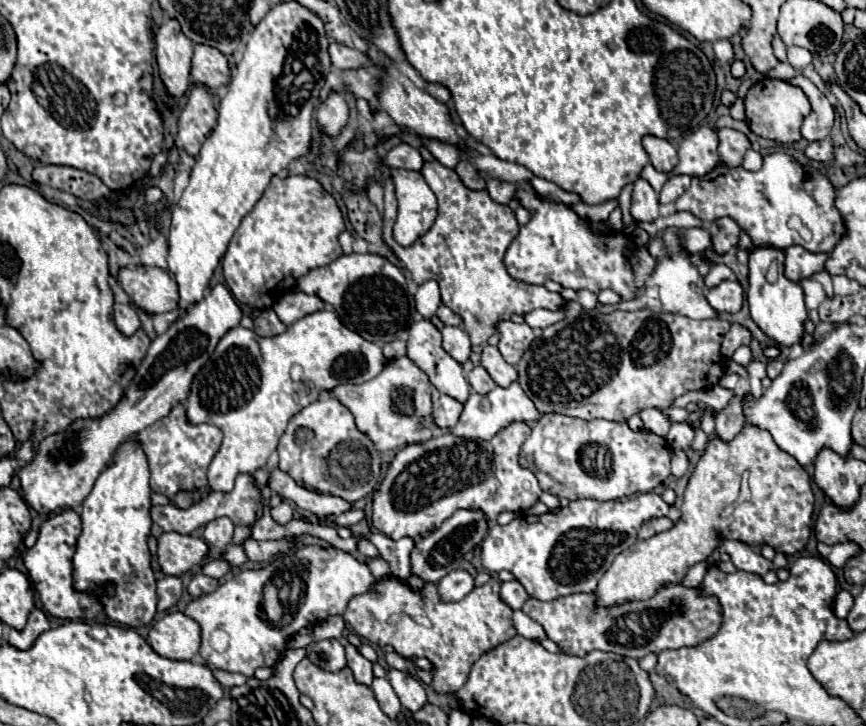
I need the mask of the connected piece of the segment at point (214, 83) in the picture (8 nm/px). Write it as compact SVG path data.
M196 44L192 58L192 80L194 84L204 84L212 90L226 88L232 80L232 70L226 56L212 46Z

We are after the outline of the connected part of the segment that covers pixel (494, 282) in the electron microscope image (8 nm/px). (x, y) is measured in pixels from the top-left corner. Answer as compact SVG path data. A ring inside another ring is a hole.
M438 160L424 162L422 176L430 190L438 198L438 216L432 228L416 240L416 244L400 246L392 236L396 222L394 186L388 180L384 184L384 242L394 250L404 266L410 268L416 284L436 280L440 284L442 302L462 318L464 330L470 334L474 346L486 344L496 332L496 320L510 320L512 314L528 314L536 308L560 310L564 300L556 292L548 292L544 286L516 280L508 274L504 264L504 252L508 244L518 236L518 222L508 206L490 200L488 192L468 190L454 170L444 168Z

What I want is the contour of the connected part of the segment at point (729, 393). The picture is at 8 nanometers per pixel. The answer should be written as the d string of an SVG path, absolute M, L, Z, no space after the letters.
M712 386L710 390L704 390L704 392L690 392L690 394L684 394L680 398L676 398L672 402L672 406L680 406L680 408L686 408L686 404L690 402L700 402L704 400L708 406L712 406L714 410L720 410L720 408L726 408L728 402L732 400L734 396L734 390L720 388L720 386Z

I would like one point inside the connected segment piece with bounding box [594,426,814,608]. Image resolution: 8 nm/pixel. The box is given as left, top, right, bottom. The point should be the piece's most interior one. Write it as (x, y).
(778, 510)

